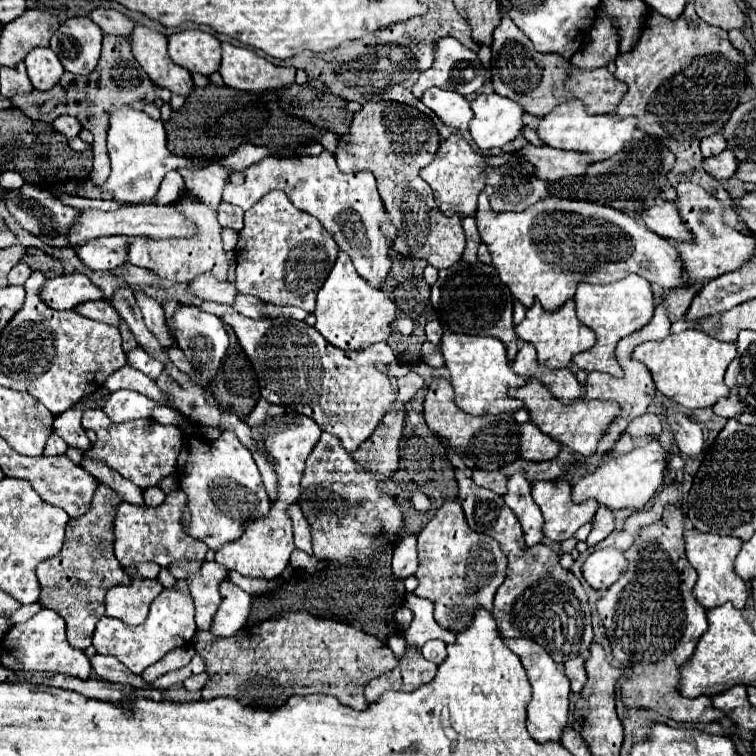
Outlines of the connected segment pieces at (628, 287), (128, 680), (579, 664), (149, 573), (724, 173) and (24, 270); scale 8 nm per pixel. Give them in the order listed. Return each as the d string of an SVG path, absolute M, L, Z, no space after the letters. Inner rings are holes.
M629 274L627 278L613 282L613 284L579 284L575 296L575 310L577 310L577 318L581 320L581 324L585 324L587 328L591 328L597 334L597 344L581 354L573 356L573 362L577 368L585 370L585 372L605 372L611 374L615 378L623 376L623 370L619 368L619 362L615 360L613 352L617 342L623 336L629 336L631 332L643 328L645 324L649 324L651 320L651 312L655 310L655 300L653 300L653 290L651 284L647 284L647 280L643 280L637 274Z
M95 654L91 656L91 664L93 670L107 682L119 682L119 684L131 684L133 688L147 688L149 684L143 682L141 676L133 674L125 664L121 664L117 658L113 656L103 656L103 654Z
M571 658L565 662L565 674L571 682L571 690L579 694L585 686L585 664L581 658Z
M143 562L135 570L137 570L135 574L143 576L143 578L157 578L157 574L159 574L159 566L157 564L151 564L151 562Z
M723 150L719 156L709 156L703 160L703 170L715 180L727 180L737 170L737 160L729 150Z
M19 262L19 264L15 264L15 268L11 268L11 272L9 272L9 284L19 284L19 286L23 286L29 276L31 276L31 268L29 268L27 264Z

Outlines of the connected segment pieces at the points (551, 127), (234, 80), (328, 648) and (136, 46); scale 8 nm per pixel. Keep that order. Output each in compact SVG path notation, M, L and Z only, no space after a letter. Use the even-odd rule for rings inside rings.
M569 100L565 104L559 104L551 114L547 114L537 134L543 144L559 150L571 150L571 152L585 152L593 156L593 162L599 162L601 158L607 160L613 154L617 154L633 136L637 130L633 118L617 118L615 114L603 114L603 116L589 116L585 112L585 106L579 100Z
M223 44L219 74L225 86L243 92L265 92L289 88L295 82L295 68L283 68L267 62L249 48Z
M283 612L249 628L257 628L257 632L247 634L247 630L239 630L229 638L217 638L209 630L195 634L193 648L205 660L205 672L209 674L201 690L203 700L233 696L249 706L275 708L293 694L327 692L329 696L337 696L341 704L365 710L367 700L363 688L367 682L399 664L391 648L375 636L355 626L311 616L309 612Z
M137 24L131 34L131 48L135 60L159 88L167 88L179 96L189 96L193 92L195 84L191 72L171 64L171 58L167 56L167 38L163 34Z

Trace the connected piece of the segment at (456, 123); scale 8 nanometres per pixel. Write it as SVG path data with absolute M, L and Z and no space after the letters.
M429 88L421 96L421 102L429 110L433 110L443 124L447 124L455 130L467 130L469 128L471 106L457 92L449 92L449 90L441 90L441 88Z

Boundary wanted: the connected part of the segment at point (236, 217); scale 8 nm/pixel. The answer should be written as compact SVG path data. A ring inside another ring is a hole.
M227 202L219 204L219 224L223 228L233 228L239 232L243 228L243 214L245 212L239 206L233 206Z

